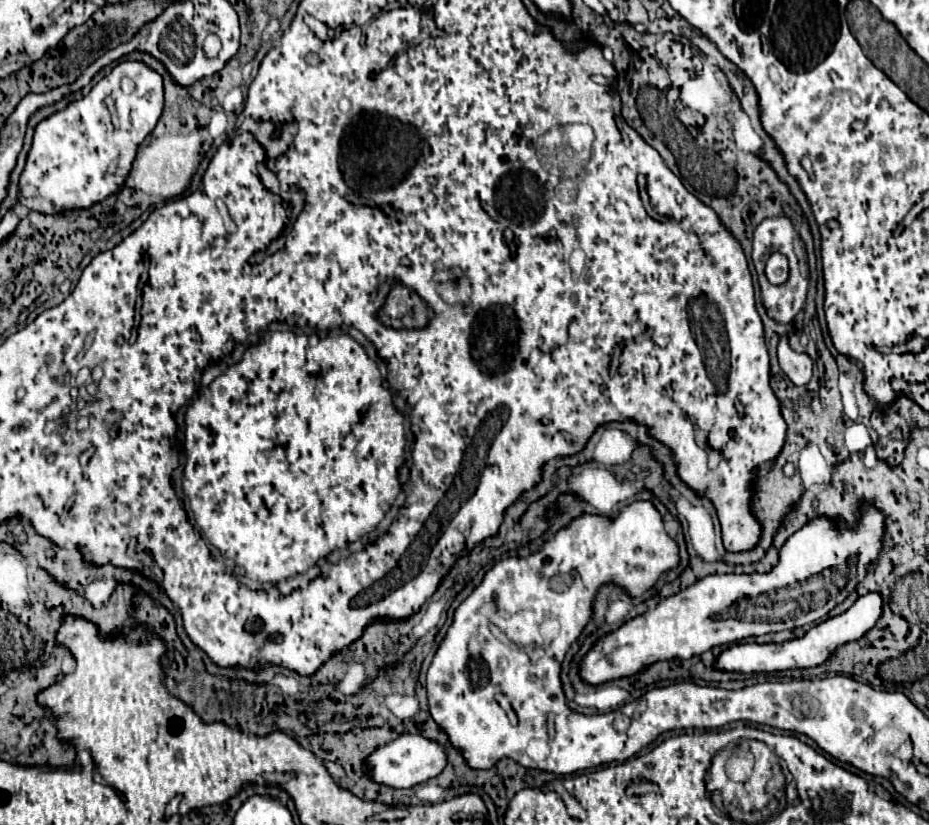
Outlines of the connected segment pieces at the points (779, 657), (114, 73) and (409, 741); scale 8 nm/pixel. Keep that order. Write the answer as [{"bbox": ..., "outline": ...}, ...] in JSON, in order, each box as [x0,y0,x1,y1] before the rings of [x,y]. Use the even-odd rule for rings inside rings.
[{"bbox":[717,592,883,674],"outline":[[[869,592],[861,598],[857,598],[857,602],[847,612],[843,612],[835,618],[827,618],[825,622],[819,622],[801,638],[787,640],[781,644],[733,644],[721,652],[721,656],[717,658],[717,668],[751,674],[751,672],[777,672],[777,670],[781,672],[781,670],[791,670],[791,668],[819,666],[825,660],[829,660],[829,656],[839,646],[843,646],[847,642],[855,642],[861,636],[865,636],[873,628],[873,624],[881,618],[881,614],[883,614],[881,606],[883,606],[881,594]]]},{"bbox":[19,60,163,212],"outline":[[[131,60],[119,62],[109,72],[109,76],[105,76],[97,86],[91,88],[87,96],[67,104],[67,108],[55,112],[53,116],[41,120],[35,126],[31,150],[27,154],[25,168],[19,176],[21,188],[25,190],[25,188],[35,186],[35,194],[25,194],[25,192],[19,194],[19,204],[27,206],[29,210],[39,210],[39,212],[61,212],[67,208],[87,208],[95,202],[101,202],[109,194],[117,192],[119,188],[123,188],[123,180],[127,178],[127,172],[131,170],[137,146],[155,128],[161,116],[161,110],[163,110],[163,78],[143,62],[131,62]],[[107,96],[115,100],[119,126],[113,126],[111,122],[111,114],[105,104]]]},{"bbox":[369,734,447,788],"outline":[[[401,734],[397,740],[377,748],[369,758],[369,776],[371,780],[391,786],[391,788],[411,788],[417,786],[421,782],[427,782],[431,778],[435,778],[437,774],[441,774],[441,770],[447,764],[447,756],[441,744],[421,736],[421,734]]]}]

